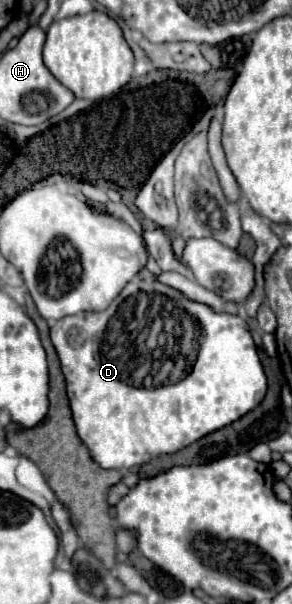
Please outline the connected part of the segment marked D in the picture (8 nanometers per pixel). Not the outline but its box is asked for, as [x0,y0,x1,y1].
[50,278,266,470]

